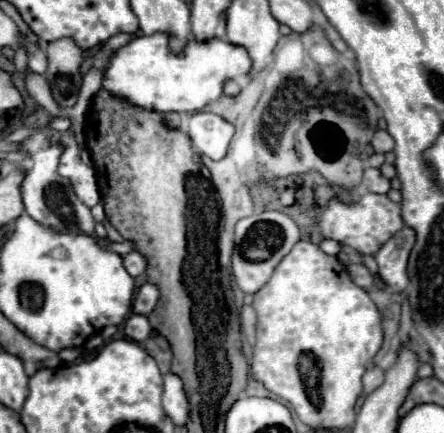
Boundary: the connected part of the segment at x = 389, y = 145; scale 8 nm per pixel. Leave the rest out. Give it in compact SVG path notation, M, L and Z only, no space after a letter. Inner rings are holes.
M376 131L372 139L372 147L376 153L388 153L394 149L394 139L390 137L388 131Z

